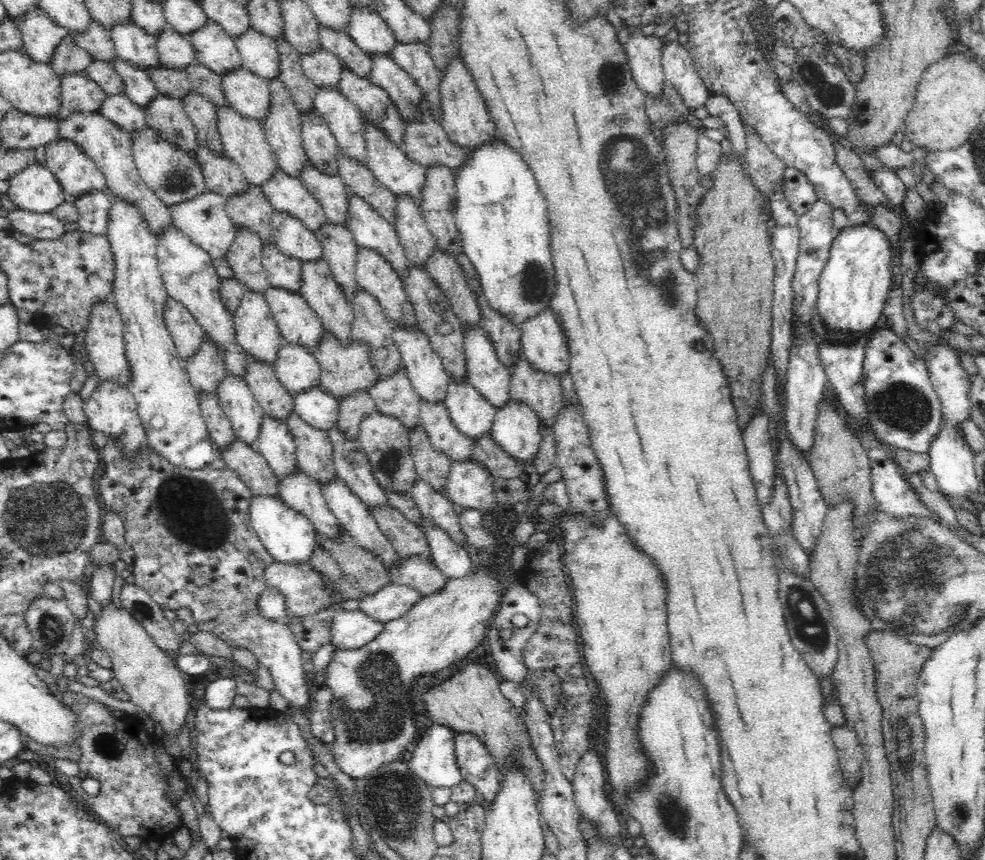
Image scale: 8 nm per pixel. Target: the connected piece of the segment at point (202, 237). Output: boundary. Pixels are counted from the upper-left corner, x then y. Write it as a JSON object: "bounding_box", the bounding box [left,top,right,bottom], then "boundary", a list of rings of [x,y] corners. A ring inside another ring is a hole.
{"bounding_box":[169,192,237,259],"boundary":[[[204,192],[190,200],[169,207],[174,225],[176,225],[195,245],[204,249],[214,259],[226,256],[235,239],[237,228],[225,209],[226,198],[216,192]]]}

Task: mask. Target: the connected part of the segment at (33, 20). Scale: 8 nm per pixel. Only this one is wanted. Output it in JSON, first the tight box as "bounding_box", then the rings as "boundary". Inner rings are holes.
{"bounding_box":[16,6,69,64],"boundary":[[[40,6],[27,10],[16,25],[22,34],[22,52],[40,64],[52,62],[58,44],[69,34]]]}

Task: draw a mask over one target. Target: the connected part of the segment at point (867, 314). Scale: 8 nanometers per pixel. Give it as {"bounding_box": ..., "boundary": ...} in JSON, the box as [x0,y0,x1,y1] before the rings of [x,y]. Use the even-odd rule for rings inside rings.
{"bounding_box":[815,225,892,334],"boundary":[[[872,225],[846,226],[838,233],[821,272],[815,309],[828,330],[850,330],[850,334],[866,334],[874,330],[883,316],[891,290],[892,257],[890,240],[879,228]]]}

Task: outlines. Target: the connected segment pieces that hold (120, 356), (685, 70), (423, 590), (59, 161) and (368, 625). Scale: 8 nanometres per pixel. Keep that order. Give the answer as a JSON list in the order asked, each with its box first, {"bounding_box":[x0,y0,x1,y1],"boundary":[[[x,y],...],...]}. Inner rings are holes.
[{"bounding_box":[85,297,131,386],"boundary":[[[114,297],[96,303],[90,312],[90,324],[88,324],[85,346],[89,359],[93,364],[94,374],[100,381],[110,379],[127,386],[131,379],[128,361],[125,355],[123,339],[123,321],[119,310],[116,308]]]},{"bounding_box":[661,33,712,111],"boundary":[[[673,33],[665,40],[661,62],[665,80],[674,85],[685,106],[690,111],[704,107],[712,93],[698,75],[690,51]]]},{"bounding_box":[387,558,446,596],"boundary":[[[402,558],[387,570],[392,583],[405,585],[418,590],[422,596],[440,592],[446,588],[446,576],[442,574],[431,558]]]},{"bounding_box":[45,138,107,203],"boundary":[[[60,138],[57,141],[52,141],[50,144],[47,144],[45,146],[45,157],[45,165],[62,186],[66,201],[74,203],[78,196],[90,194],[90,192],[107,191],[105,177],[98,169],[98,165],[73,140]]]},{"bounding_box":[331,607,384,649],"boundary":[[[337,607],[332,618],[331,644],[338,649],[358,649],[374,640],[382,632],[384,623],[378,622],[362,610]]]}]

